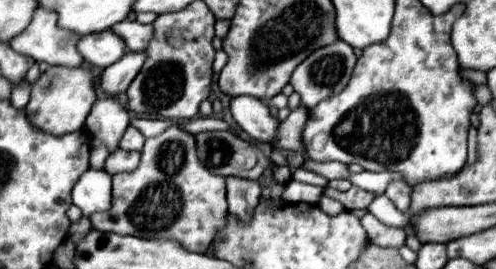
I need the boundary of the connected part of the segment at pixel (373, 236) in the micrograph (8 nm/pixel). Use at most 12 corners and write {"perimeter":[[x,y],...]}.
{"perimeter":[[371,214],[361,224],[379,247],[406,244],[404,229],[386,226]]}

